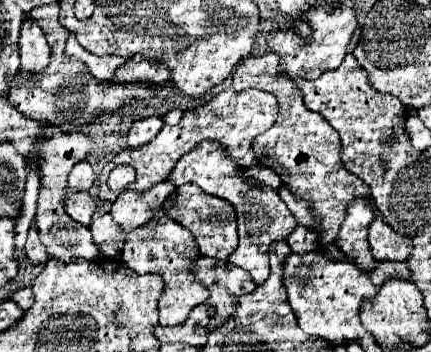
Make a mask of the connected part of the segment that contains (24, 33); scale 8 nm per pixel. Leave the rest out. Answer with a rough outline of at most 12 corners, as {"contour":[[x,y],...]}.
{"contour":[[35,22],[21,24],[21,70],[41,72],[49,44]]}

